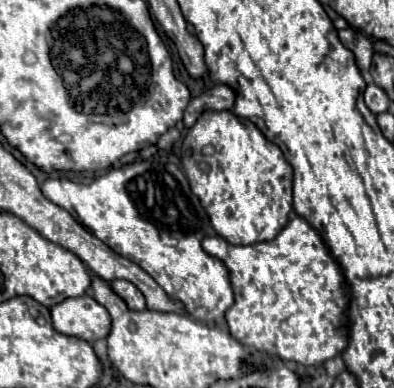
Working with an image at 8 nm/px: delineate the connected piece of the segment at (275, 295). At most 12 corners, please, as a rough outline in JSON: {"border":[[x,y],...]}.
{"border":[[319,231],[203,249],[231,337],[307,367],[345,351],[351,289]]}

